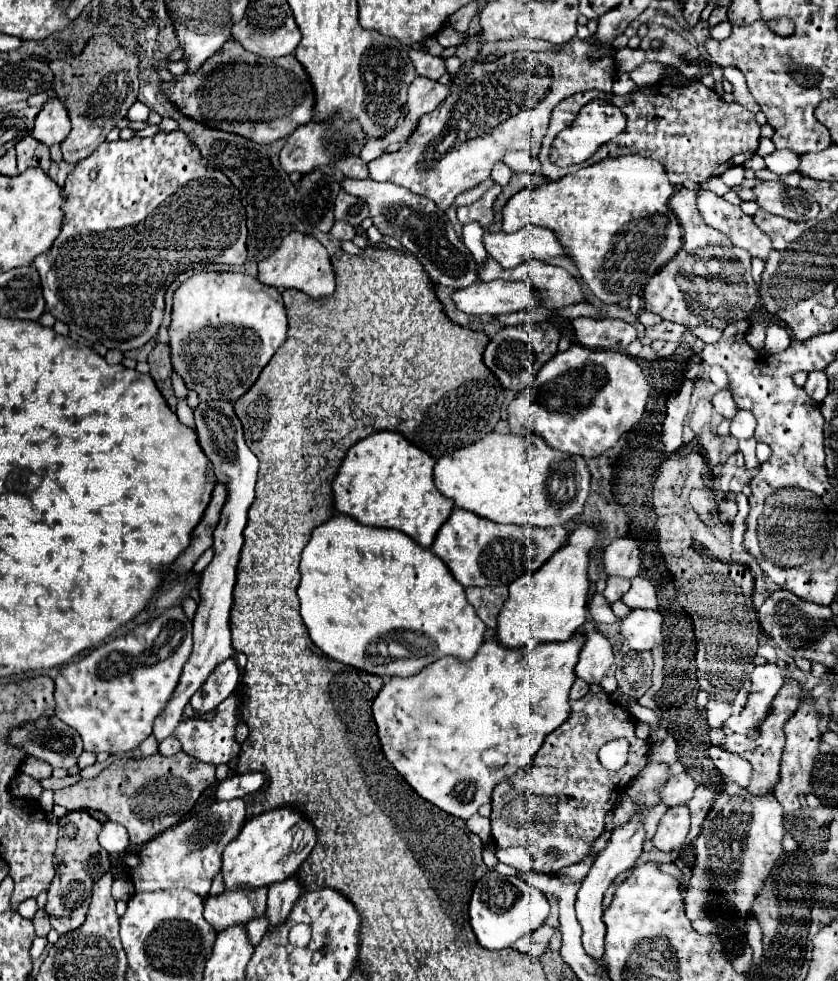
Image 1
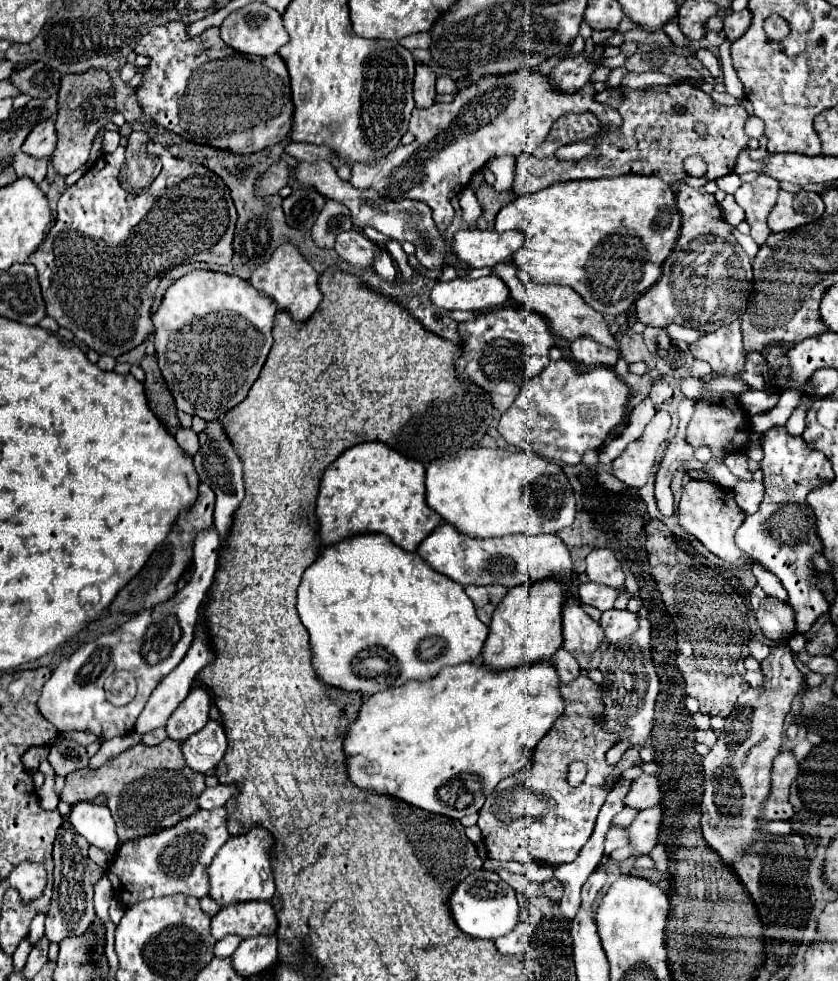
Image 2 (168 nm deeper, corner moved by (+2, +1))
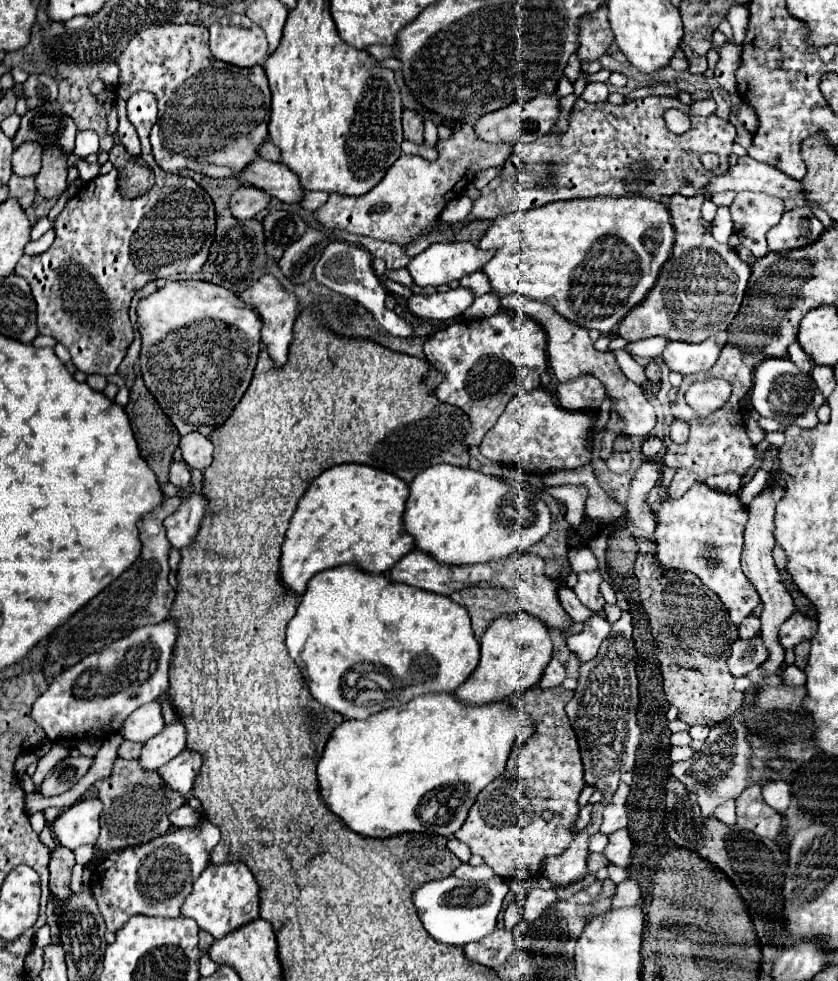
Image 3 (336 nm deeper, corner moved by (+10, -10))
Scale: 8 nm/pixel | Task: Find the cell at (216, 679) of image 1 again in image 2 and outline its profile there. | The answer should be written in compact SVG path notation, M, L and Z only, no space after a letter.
M198 685L190 691L190 695L182 701L182 705L172 713L166 731L170 739L184 741L192 733L200 731L208 721L212 695L204 685Z

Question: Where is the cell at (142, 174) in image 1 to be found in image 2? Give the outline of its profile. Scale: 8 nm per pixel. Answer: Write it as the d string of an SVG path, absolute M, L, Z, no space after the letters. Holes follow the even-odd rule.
M148 141L148 153L156 155L160 161L162 161L162 171L160 175L154 179L154 183L148 187L146 193L140 193L140 195L134 195L134 193L128 193L122 189L122 185L118 183L118 171L122 169L122 163L124 163L124 157L126 157L126 149L120 145L114 153L104 153L100 155L98 161L94 161L94 167L88 169L88 173L84 173L74 185L66 187L66 191L60 195L58 199L58 209L56 209L56 223L54 227L48 231L46 239L42 241L42 245L36 249L36 253L30 255L30 263L36 267L38 271L38 279L40 279L40 287L42 287L42 293L44 293L44 301L46 301L46 315L56 319L56 323L60 327L66 327L70 329L76 339L84 341L90 349L94 349L96 353L100 355L112 355L112 357L118 357L134 347L138 347L148 335L154 333L154 323L152 323L152 315L150 315L150 309L152 309L152 301L154 301L154 293L156 293L156 287L162 279L162 275L180 265L180 263L190 263L190 261L206 261L206 263L218 263L218 265L228 265L232 261L232 241L234 241L234 231L236 231L236 221L238 221L238 213L236 213L236 207L234 207L234 201L230 197L230 189L226 187L226 183L216 177L216 173L212 173L208 167L204 165L196 165L196 163L186 163L182 159L176 159L166 147L162 147L160 143L154 143L154 141ZM172 231L182 231L184 233L184 239L180 235L180 241L178 237L170 239L164 235L172 233Z

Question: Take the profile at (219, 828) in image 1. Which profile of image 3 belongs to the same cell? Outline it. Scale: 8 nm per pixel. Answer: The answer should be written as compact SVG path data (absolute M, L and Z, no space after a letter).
M204 820L204 824L200 828L176 828L176 830L168 832L166 836L154 838L146 844L116 850L116 852L108 854L106 860L96 868L94 878L92 878L92 894L94 894L94 900L98 902L98 910L106 922L106 928L110 932L116 932L128 922L130 916L136 916L136 914L156 916L156 918L180 916L180 908L182 908L188 892L192 892L192 884L196 882L196 878L208 866L210 850L218 844L218 840L220 840L220 830L216 826L212 826L208 820Z

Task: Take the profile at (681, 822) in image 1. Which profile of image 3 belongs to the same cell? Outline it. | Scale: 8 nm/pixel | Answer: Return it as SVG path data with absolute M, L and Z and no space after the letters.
M618 830L608 836L608 846L604 848L604 856L608 858L610 864L626 868L630 864L630 852L632 852L632 840L628 830Z

